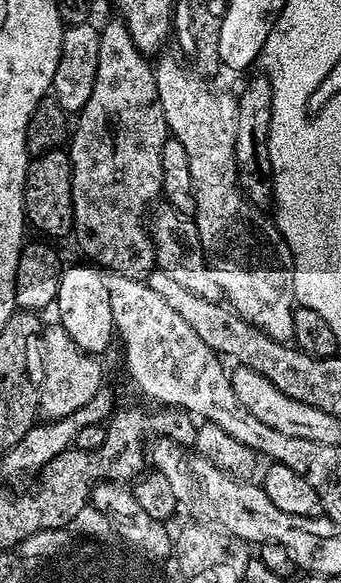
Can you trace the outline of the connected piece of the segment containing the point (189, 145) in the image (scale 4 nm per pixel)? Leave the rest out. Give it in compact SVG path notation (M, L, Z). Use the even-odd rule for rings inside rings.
M163 59L160 63L154 64L155 80L157 81L157 89L161 97L161 109L165 113L165 121L167 122L168 132L176 139L181 141L181 145L185 145L185 153L189 156L189 173L193 173L193 189L195 190L195 214L193 216L199 236L201 237L201 245L203 252L207 258L207 263L211 267L211 272L215 275L216 281L219 283L219 289L222 298L226 300L232 311L236 311L245 321L252 323L257 329L261 329L265 333L269 333L269 337L280 341L294 340L293 333L293 317L297 300L295 290L293 289L293 261L291 260L291 250L287 244L285 236L283 236L279 228L275 226L270 218L267 219L262 210L250 202L243 190L239 187L239 170L235 164L235 142L237 141L237 105L238 98L234 94L230 95L227 91L218 91L215 87L210 87L203 79L198 79L195 75L190 75L181 64L175 59Z

